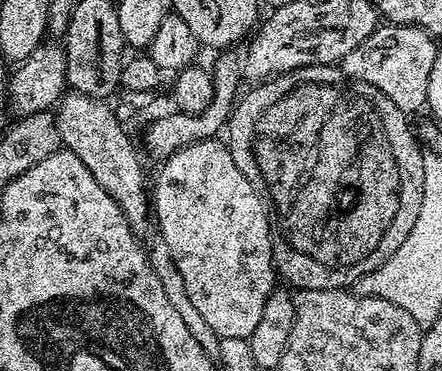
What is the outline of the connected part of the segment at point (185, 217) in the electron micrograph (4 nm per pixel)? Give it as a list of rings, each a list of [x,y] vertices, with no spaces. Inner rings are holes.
[[[206,138],[173,152],[173,156],[169,156],[160,166],[163,167],[160,168],[159,175],[153,178],[153,218],[157,223],[158,237],[163,238],[165,244],[169,244],[173,264],[177,264],[177,272],[181,272],[181,277],[185,279],[185,292],[189,292],[189,300],[193,300],[197,312],[201,312],[201,316],[205,319],[205,324],[209,324],[209,328],[213,328],[213,332],[217,332],[220,338],[229,336],[250,338],[253,328],[257,328],[257,324],[261,321],[265,300],[269,300],[272,290],[277,286],[277,271],[275,263],[271,261],[271,219],[262,198],[253,188],[253,184],[249,184],[249,180],[241,176],[241,168],[233,164],[230,150],[222,141],[215,138]]]

